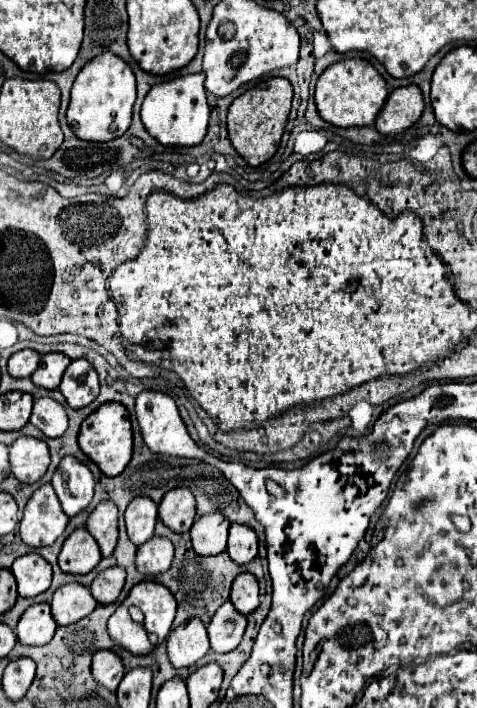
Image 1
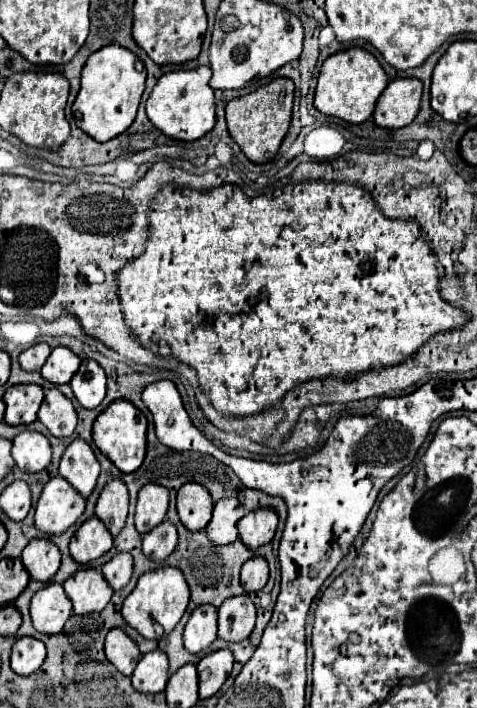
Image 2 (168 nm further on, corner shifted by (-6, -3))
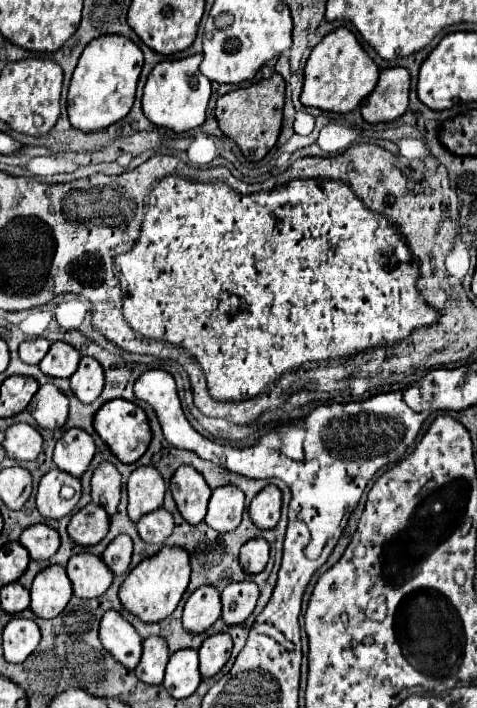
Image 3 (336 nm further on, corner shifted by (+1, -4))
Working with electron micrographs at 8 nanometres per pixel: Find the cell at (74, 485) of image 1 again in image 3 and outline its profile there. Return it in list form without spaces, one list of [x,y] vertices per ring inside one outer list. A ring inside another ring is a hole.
[[[69,428],[57,440],[53,462],[59,470],[67,470],[69,474],[81,478],[87,466],[91,464],[93,454],[95,454],[93,438],[85,430]]]

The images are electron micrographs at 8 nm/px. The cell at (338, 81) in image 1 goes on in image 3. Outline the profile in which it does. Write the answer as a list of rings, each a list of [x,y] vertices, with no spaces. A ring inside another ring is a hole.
[[[337,28],[329,32],[313,50],[305,64],[305,82],[301,90],[301,102],[329,112],[353,112],[359,102],[369,96],[377,84],[379,68],[363,50],[359,40],[349,28]]]

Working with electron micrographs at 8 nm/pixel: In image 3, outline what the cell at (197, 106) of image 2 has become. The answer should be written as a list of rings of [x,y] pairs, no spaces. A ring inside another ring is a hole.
[[[201,54],[187,56],[183,60],[159,62],[143,88],[143,112],[155,124],[175,132],[187,132],[205,122],[205,110],[211,96],[211,82],[199,72]]]

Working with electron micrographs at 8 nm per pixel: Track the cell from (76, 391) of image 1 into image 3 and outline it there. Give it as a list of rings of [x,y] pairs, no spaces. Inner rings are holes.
[[[91,356],[81,358],[77,372],[71,376],[71,390],[85,404],[93,402],[101,394],[101,390],[103,390],[103,368],[95,358],[91,358]]]

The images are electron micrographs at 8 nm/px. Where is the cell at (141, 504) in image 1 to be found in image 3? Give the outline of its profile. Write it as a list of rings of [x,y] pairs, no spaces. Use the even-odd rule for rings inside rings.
[[[153,466],[135,468],[127,480],[129,518],[137,522],[143,514],[157,510],[163,504],[165,490],[163,476]]]

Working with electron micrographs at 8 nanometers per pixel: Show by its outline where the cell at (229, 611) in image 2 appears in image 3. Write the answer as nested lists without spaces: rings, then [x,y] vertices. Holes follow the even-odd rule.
[[[231,582],[221,592],[223,618],[227,624],[241,624],[253,612],[259,598],[259,586],[255,582]]]

